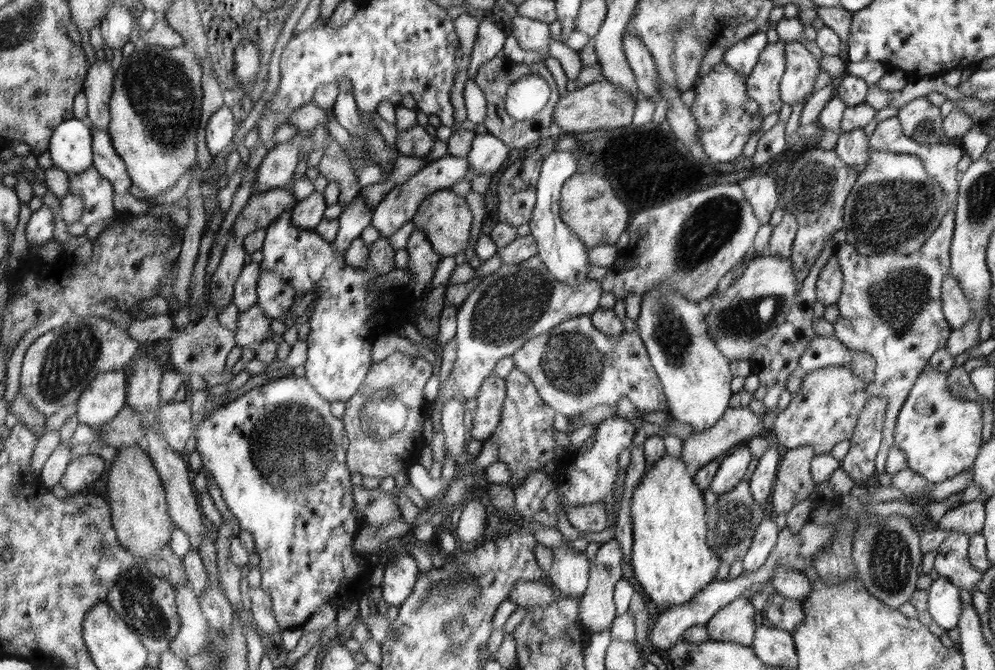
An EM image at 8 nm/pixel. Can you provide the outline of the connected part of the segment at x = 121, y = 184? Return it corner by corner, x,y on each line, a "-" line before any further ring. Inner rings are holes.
93,126
93,168
113,183
118,194
128,194
132,179
128,167
113,147
109,132

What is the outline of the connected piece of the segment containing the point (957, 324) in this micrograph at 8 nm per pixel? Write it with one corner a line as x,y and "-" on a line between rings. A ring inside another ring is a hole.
948,271
941,287
942,313
953,330
962,328
966,321
970,320
970,301
966,299
964,291
954,279
954,275

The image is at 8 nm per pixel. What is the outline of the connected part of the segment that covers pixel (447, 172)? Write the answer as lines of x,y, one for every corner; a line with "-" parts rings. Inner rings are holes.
444,155
438,160
430,162
424,169
413,175
406,183
396,185
373,209
371,224
378,230
382,238
389,243
388,235
400,230
406,222
412,220
417,213
417,208
422,204
424,196
428,197
436,191
450,189
458,181
464,180
468,174
470,162
468,158
460,158
452,155

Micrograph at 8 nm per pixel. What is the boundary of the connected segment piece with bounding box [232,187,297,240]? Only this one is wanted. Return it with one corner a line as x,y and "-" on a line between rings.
290,187
259,192
248,199
242,212
236,217
232,232
239,240
243,240
256,230
267,229
287,208
293,208
295,204
297,200

